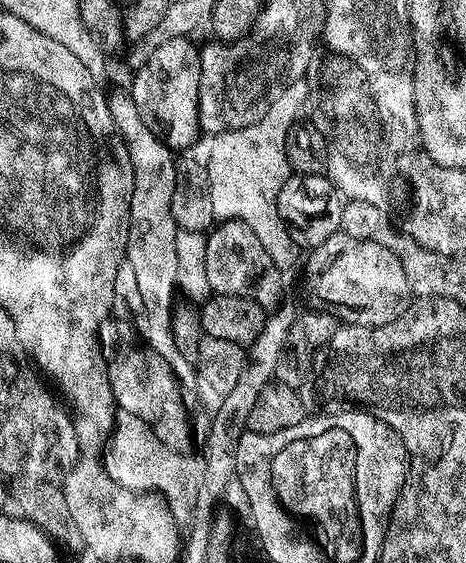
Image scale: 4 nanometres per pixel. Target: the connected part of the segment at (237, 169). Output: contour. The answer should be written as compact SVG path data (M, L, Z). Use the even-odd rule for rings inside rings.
M295 85L287 89L274 102L274 106L252 125L235 131L225 131L222 135L213 136L210 142L210 156L204 162L208 169L208 189L212 189L212 213L215 220L235 219L244 221L260 245L268 249L268 257L276 261L283 273L289 267L299 266L300 248L288 233L284 221L278 212L278 194L292 172L286 160L286 133L303 114L308 92L305 86Z

